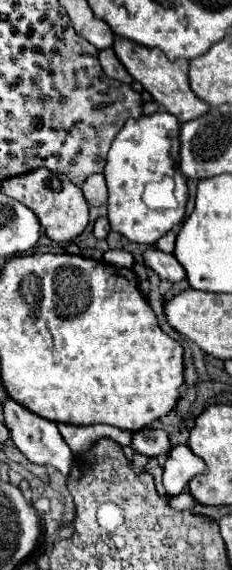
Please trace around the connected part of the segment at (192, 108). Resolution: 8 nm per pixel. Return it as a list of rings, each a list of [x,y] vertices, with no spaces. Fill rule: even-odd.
[[[117,37],[113,43],[113,49],[117,51],[117,57],[121,59],[121,63],[125,65],[125,69],[131,73],[131,77],[135,81],[139,81],[145,91],[149,91],[153,95],[153,99],[171,115],[175,115],[179,119],[179,123],[187,123],[191,119],[197,119],[199,115],[205,115],[209,111],[209,105],[199,99],[191,87],[189,87],[189,79],[187,79],[187,67],[189,63],[185,59],[177,59],[177,61],[169,61],[161,49],[149,49],[137,43],[131,43],[123,37]]]

